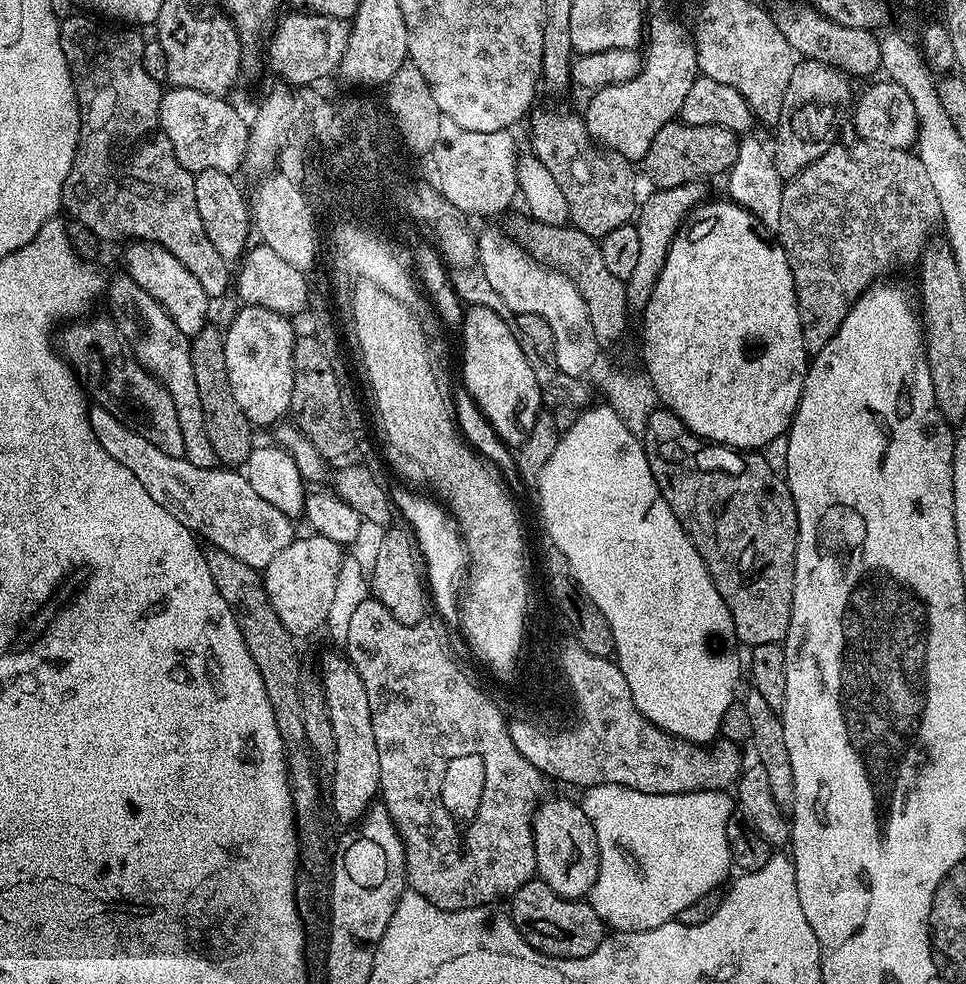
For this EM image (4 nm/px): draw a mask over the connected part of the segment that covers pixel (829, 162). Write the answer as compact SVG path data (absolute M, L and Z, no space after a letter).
M837 142L833 144L830 150L826 150L826 154L822 154L822 158L810 162L810 166L806 166L806 170L802 170L795 178L787 181L782 190L782 218L778 229L778 242L783 246L786 258L790 262L790 270L794 274L802 338L804 339L804 345L808 347L809 353L812 354L820 352L822 346L826 346L826 342L830 342L830 338L834 338L838 326L842 326L842 322L848 311L854 306L854 302L866 289L871 288L883 277L880 275L883 274L884 268L890 267L895 260L901 260L904 264L912 265L919 261L925 245L933 239L932 231L935 228L937 231L938 225L941 223L938 194L934 194L934 186L926 175L926 170L922 167L920 157L916 155L915 151L888 149L881 145L865 142L855 143L843 144L843 142Z

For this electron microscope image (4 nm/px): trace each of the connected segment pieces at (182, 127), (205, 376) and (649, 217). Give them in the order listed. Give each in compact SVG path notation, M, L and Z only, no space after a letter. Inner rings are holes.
M169 87L160 97L160 125L170 138L170 146L174 146L174 154L186 170L193 174L202 170L222 170L229 174L236 174L245 163L248 152L248 129L249 121L240 117L240 112L222 96L202 94L198 90L186 90L185 88Z
M206 326L190 340L194 383L198 385L198 399L202 402L202 415L206 417L206 435L210 438L210 446L214 446L217 461L224 466L240 466L252 453L254 426L248 421L246 414L242 414L238 402L234 402L234 394L230 390L230 374L226 374L224 332L212 327Z
M703 183L683 184L673 188L662 188L653 191L653 196L648 201L643 201L635 221L640 239L638 263L634 274L627 280L628 303L633 309L643 310L648 304L650 294L656 285L658 274L666 262L666 254L670 250L672 240L680 231L682 225L693 215L694 209L705 199ZM700 200L700 201L699 201Z

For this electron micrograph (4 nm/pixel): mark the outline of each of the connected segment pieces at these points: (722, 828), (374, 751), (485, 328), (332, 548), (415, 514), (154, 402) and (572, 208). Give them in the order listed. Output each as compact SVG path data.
M595 784L583 789L581 796L584 797L579 797L578 803L586 814L586 818L590 818L590 826L594 826L594 834L598 842L598 854L600 855L598 878L594 882L590 893L590 903L598 914L600 921L609 929L618 932L649 932L654 930L658 926L675 920L679 912L686 910L686 906L690 906L690 902L698 902L698 898L702 898L708 892L717 891L721 887L719 884L724 879L726 879L725 881L729 879L728 871L733 871L734 865L726 838L726 826L734 811L734 800L727 791L709 790L706 792L683 792L682 794L646 794L642 790L627 788L625 784Z
M331 650L320 660L318 677L324 688L326 710L329 711L331 729L334 730L334 770L330 775L332 789L326 796L332 799L332 812L344 826L355 825L368 809L377 803L380 795L380 771L378 770L378 746L374 743L374 726L370 722L370 701L366 698L366 686L358 678L358 670L349 662L347 655L340 650Z
M484 305L469 307L464 316L464 380L462 386L471 394L473 402L481 410L490 426L498 434L498 438L515 450L526 442L530 430L534 430L536 420L542 411L542 393L538 381L534 378L534 370L529 360L529 353L525 345L518 339L513 325L508 324L499 316L500 312L495 308L487 308Z
M321 535L295 538L269 565L262 569L264 589L274 606L274 614L282 618L282 626L293 638L308 636L327 625L327 616L339 586L339 568L346 557L342 546Z
M404 486L406 506L397 504L395 511L412 533L413 541L422 559L426 586L434 608L446 621L455 623L459 617L459 597L467 571L467 547L456 527L456 520L439 501Z
M84 318L73 323L69 327L73 327L69 332L61 334L61 345L59 344L72 365L72 371L76 373L77 377L82 378L86 385L87 395L95 403L110 410L110 414L114 414L114 418L118 418L118 422L122 422L122 426L134 430L134 434L146 438L146 442L154 442L154 446L158 446L158 450L162 450L162 454L183 456L182 426L178 426L178 410L174 410L174 398L170 398L170 390L166 390L166 386L162 386L162 382L156 376L146 371L139 360L132 357L132 353L128 351L128 345L125 344L123 336L120 335L120 331L117 330L111 319L92 319Z
M533 107L530 112L530 121L532 120L532 148L530 148L531 155L537 156L542 164L546 166L547 170L553 174L554 179L558 182L559 189L566 196L567 205L569 206L569 218L571 227L577 228L579 232L586 233L587 236L594 236L602 238L606 234L610 234L610 230L618 230L618 226L629 223L637 215L638 200L636 204L636 172L633 161L625 158L622 154L617 152L609 152L607 148L596 143L592 139L591 134L588 133L588 127L584 124L583 115L579 111L571 112L568 108L539 108Z

